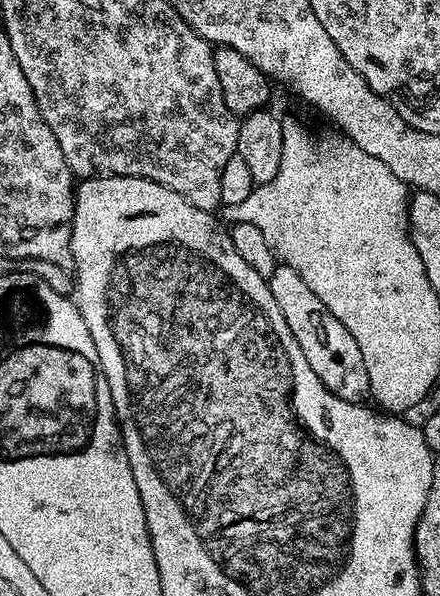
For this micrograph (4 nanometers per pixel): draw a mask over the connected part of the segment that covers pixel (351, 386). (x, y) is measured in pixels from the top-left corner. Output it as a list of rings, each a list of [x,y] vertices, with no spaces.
[[[275,267],[268,283],[272,298],[276,298],[276,306],[280,306],[280,314],[284,314],[284,322],[288,322],[288,330],[292,330],[292,338],[302,345],[302,358],[310,362],[318,382],[333,394],[335,400],[344,400],[351,406],[361,405],[365,401],[362,399],[370,396],[370,383],[368,366],[364,366],[364,354],[360,354],[356,338],[348,334],[346,327],[328,311],[320,298],[310,295],[308,282],[304,282],[296,270]]]

